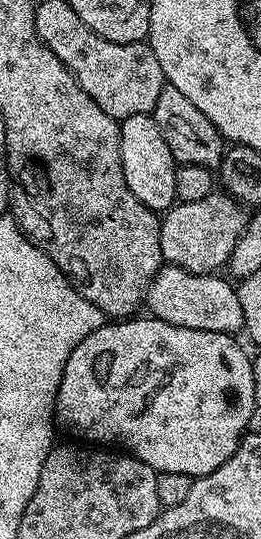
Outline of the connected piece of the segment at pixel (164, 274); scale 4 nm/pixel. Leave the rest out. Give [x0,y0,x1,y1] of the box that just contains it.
[146,265,244,335]

